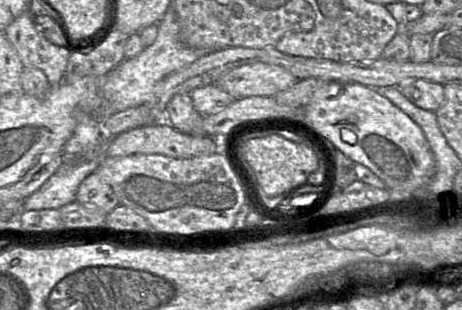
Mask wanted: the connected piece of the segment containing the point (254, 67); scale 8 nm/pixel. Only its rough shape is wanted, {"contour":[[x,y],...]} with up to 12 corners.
{"contour":[[262,62],[223,74],[216,85],[235,99],[271,96],[298,79]]}

